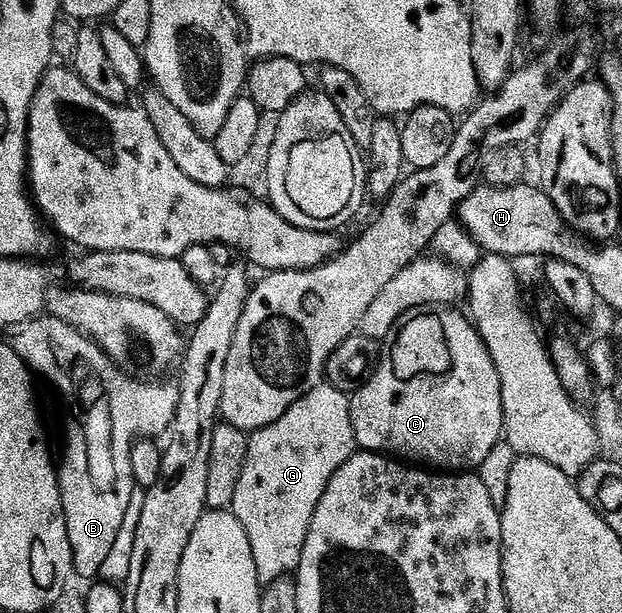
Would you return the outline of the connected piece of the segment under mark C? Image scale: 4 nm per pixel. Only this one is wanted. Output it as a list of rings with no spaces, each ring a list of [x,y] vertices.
[[[423,307],[405,317],[398,322],[394,327],[393,333],[389,337],[385,338],[384,344],[380,349],[380,356],[378,359],[378,366],[376,371],[372,375],[372,379],[368,379],[368,383],[364,383],[364,387],[360,387],[355,393],[350,397],[350,418],[352,419],[352,427],[354,428],[354,439],[359,450],[365,451],[367,453],[381,453],[383,455],[389,455],[391,458],[397,459],[402,463],[409,463],[414,467],[429,467],[434,471],[445,471],[450,475],[466,475],[471,471],[478,471],[478,468],[485,463],[490,457],[490,452],[497,447],[498,441],[503,440],[504,434],[502,432],[502,396],[500,395],[500,375],[496,371],[496,367],[492,363],[492,355],[488,350],[486,350],[486,344],[482,341],[482,337],[478,334],[477,329],[474,328],[469,316],[465,312],[454,313],[458,311],[439,311],[434,307]]]

